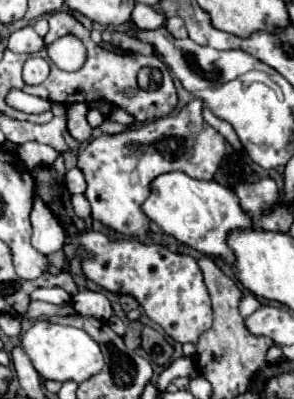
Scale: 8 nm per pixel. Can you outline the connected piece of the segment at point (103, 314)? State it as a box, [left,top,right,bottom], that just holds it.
[73,290,113,322]

